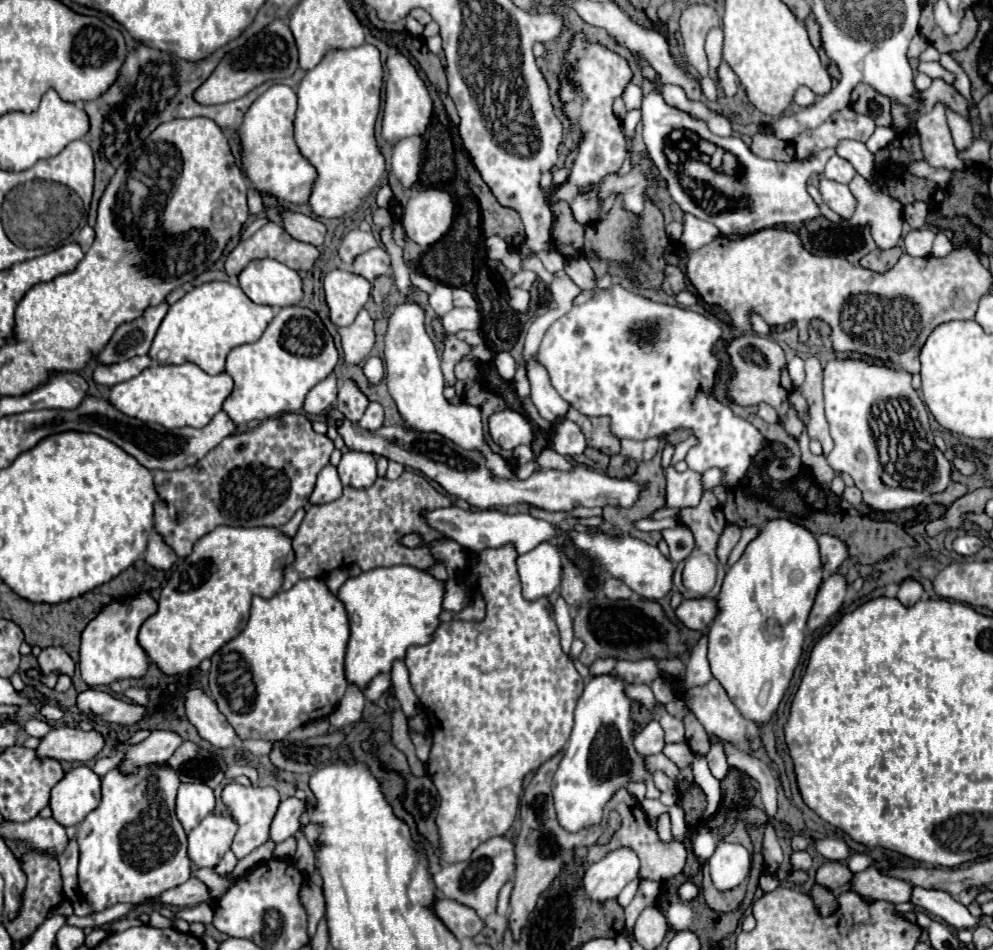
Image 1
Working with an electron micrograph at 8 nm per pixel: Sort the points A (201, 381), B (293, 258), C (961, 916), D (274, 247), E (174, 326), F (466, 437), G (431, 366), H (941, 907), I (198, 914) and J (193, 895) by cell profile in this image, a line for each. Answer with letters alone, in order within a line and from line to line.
A
B D
C H
E
F G
I
J

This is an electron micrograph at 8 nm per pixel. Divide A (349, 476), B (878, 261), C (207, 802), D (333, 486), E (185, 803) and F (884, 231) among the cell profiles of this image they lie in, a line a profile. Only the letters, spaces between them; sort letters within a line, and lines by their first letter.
A
B
C E
D
F

